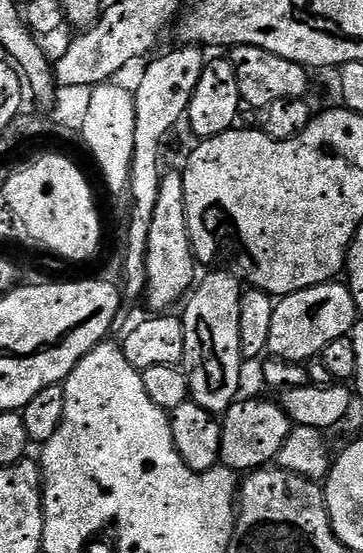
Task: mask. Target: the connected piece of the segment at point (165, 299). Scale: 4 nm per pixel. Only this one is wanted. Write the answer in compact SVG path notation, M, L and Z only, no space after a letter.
M177 168L171 169L162 174L160 179L160 191L157 194L157 205L153 210L153 221L149 228L148 251L145 259L146 274L148 275L147 290L145 292L145 304L147 303L151 311L171 311L175 304L178 306L187 294L192 292L196 284L195 252L191 246L191 236L189 235L189 223L187 222L187 212L185 211L185 183L182 172Z

